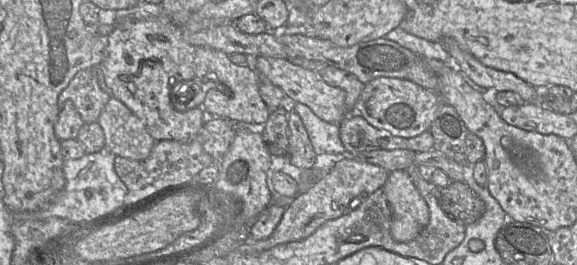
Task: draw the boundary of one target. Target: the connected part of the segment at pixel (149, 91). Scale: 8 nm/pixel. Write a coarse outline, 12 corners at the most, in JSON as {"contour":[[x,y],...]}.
{"contour":[[168,17],[122,19],[99,65],[112,96],[156,140],[189,142],[202,106],[195,78],[195,46]]}

